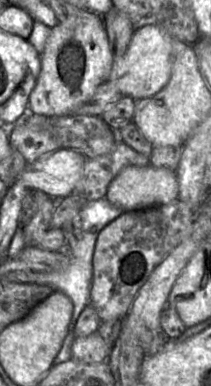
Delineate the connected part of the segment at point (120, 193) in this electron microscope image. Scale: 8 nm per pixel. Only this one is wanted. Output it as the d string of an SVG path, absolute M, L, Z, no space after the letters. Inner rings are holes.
M151 164L126 166L110 183L106 199L124 212L168 204L178 198L176 171Z

